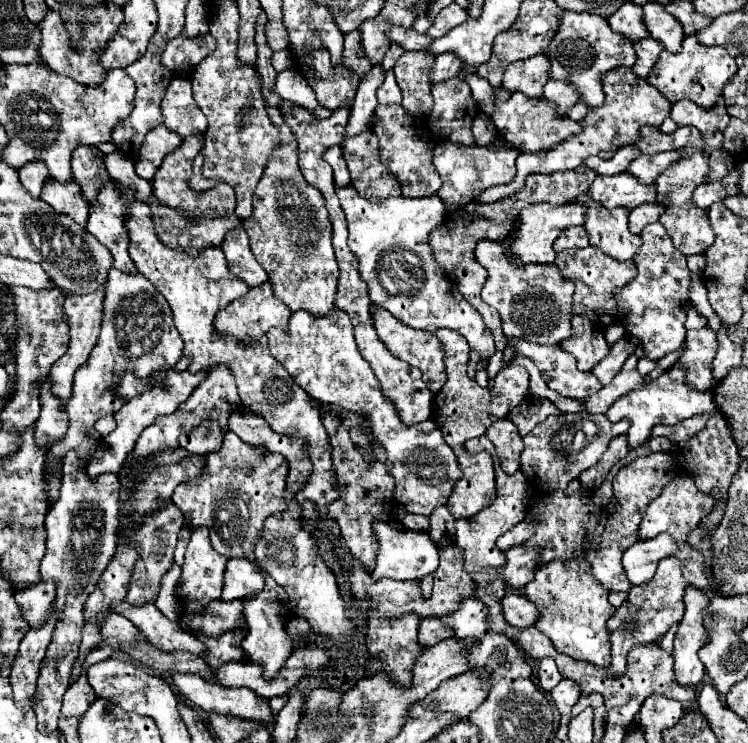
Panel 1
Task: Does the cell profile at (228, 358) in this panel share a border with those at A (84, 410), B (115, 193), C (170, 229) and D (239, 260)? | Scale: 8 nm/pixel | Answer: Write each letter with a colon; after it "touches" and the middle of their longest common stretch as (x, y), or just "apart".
A: touches (169, 307)
B: touches (129, 237)
C: touches (170, 246)
D: touches (231, 270)

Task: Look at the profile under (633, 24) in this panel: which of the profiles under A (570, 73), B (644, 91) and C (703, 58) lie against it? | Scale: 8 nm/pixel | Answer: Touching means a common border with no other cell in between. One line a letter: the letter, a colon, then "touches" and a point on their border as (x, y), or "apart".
A: touches (618, 32)
B: apart
C: apart

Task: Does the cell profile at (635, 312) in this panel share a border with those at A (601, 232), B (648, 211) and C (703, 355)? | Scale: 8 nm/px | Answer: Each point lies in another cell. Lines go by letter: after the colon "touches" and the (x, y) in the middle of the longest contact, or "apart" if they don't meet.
A: touches (639, 246)
B: touches (646, 225)
C: touches (684, 339)

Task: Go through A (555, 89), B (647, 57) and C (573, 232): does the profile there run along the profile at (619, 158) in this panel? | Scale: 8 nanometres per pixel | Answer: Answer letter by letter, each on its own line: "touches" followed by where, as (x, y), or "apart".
A: apart
B: apart
C: apart

